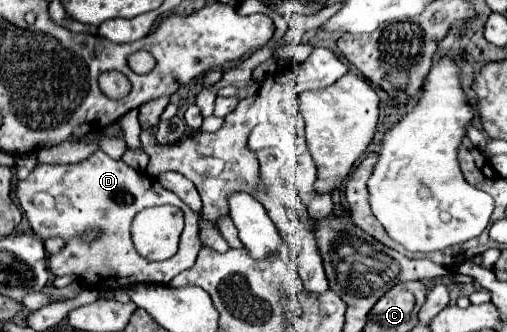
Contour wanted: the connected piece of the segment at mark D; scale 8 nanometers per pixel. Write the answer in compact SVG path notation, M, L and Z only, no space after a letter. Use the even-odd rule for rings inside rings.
M102 150L94 152L80 164L38 164L26 180L18 182L16 194L32 230L42 240L60 236L66 242L66 246L62 248L62 258L48 258L50 272L54 276L78 276L78 280L90 290L100 290L98 282L106 282L106 286L108 282L112 282L112 290L138 284L166 286L176 274L194 266L196 256L202 248L202 240L198 236L200 212L186 206L156 178L130 168L122 160L110 158ZM160 204L178 206L184 212L186 226L180 236L178 252L168 260L152 262L136 252L130 238L130 226L140 210ZM90 230L96 230L98 238L92 240L92 244L82 244L82 234Z

